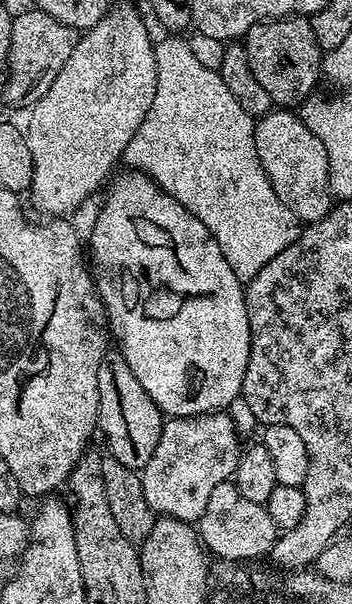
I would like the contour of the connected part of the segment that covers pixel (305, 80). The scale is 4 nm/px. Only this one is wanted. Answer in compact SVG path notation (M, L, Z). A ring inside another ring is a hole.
M284 16L254 24L247 31L245 47L249 70L253 70L253 78L265 86L265 94L269 94L272 105L299 106L312 95L310 92L319 80L319 72L321 76L321 49L315 40L310 19Z

